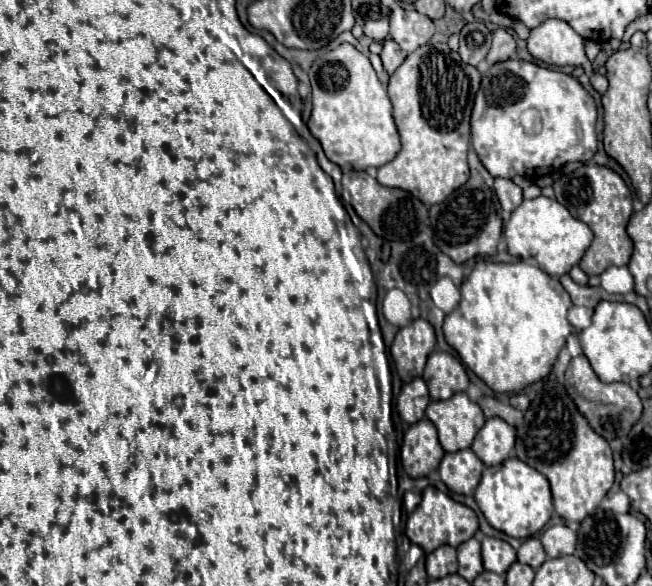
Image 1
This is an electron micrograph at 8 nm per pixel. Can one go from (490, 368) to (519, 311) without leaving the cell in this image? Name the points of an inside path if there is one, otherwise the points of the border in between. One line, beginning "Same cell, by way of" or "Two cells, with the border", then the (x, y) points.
Same cell, by way of (506, 365)

